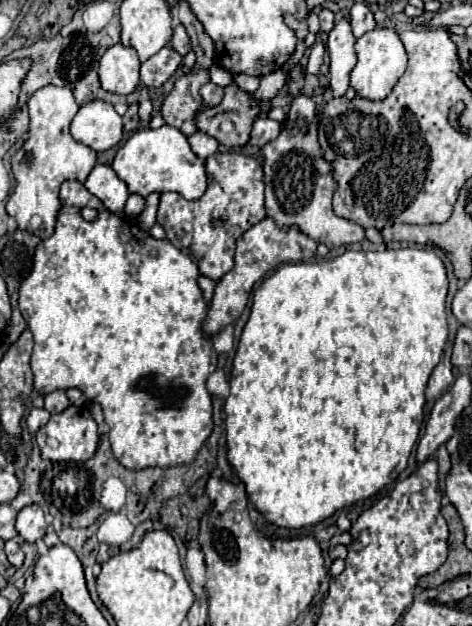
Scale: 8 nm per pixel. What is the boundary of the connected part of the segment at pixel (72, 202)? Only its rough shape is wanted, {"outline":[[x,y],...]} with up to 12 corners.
{"outline":[[68,180],[60,188],[66,206],[104,210],[82,182]]}

